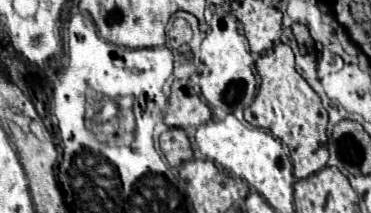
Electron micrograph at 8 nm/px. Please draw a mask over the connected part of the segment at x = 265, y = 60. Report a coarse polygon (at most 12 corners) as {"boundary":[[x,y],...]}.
{"boundary":[[292,48],[260,54],[244,120],[290,148],[296,178],[328,162],[328,112]]}

